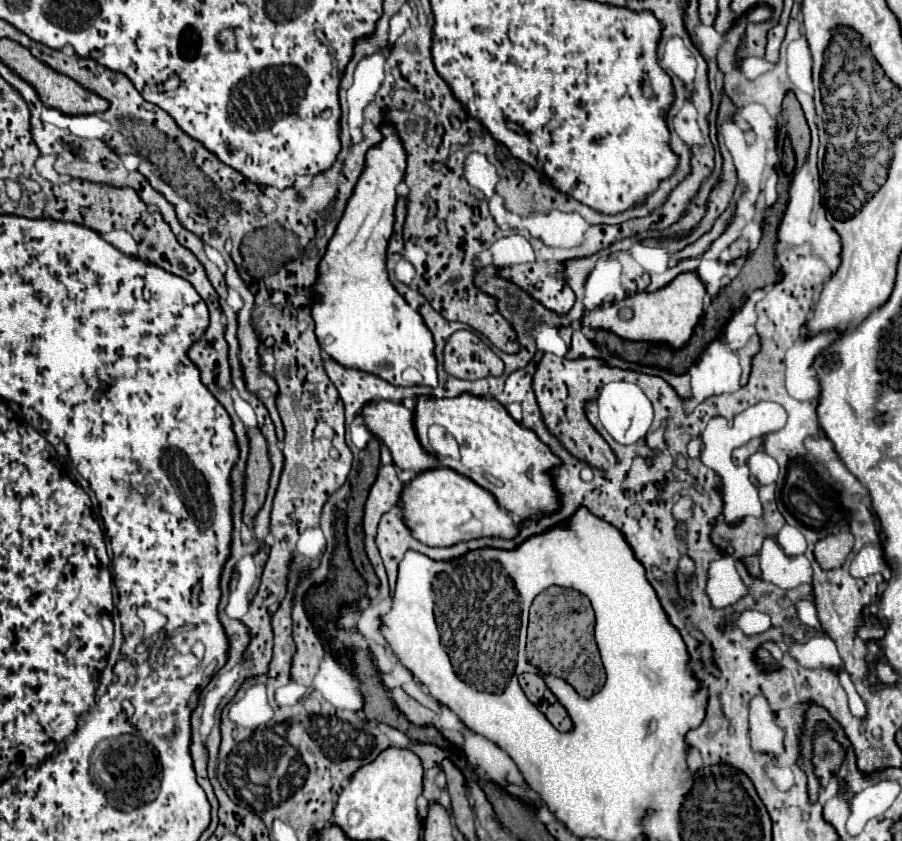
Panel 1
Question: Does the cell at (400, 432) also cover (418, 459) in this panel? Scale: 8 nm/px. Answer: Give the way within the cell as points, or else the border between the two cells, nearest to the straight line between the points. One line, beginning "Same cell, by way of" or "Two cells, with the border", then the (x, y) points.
Same cell, by way of (412, 444)

